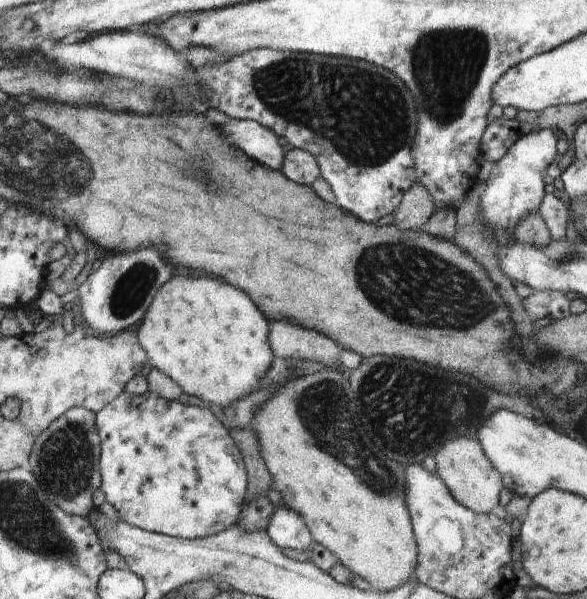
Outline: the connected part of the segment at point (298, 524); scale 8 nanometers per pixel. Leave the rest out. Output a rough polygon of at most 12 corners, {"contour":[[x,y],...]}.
{"contour":[[282,504],[265,530],[281,549],[311,553],[304,519]]}

